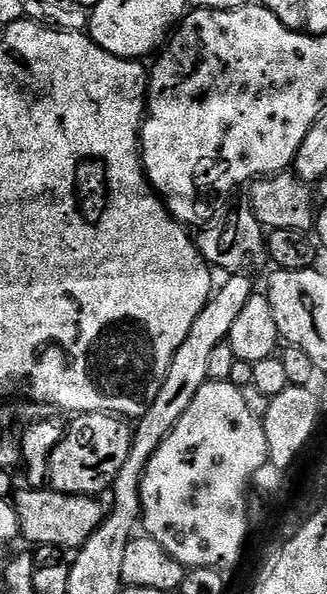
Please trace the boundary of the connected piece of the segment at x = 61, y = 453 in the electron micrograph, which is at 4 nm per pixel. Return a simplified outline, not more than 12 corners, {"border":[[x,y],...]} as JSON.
{"border":[[110,412],[67,425],[48,463],[68,496],[107,493],[134,428]]}

